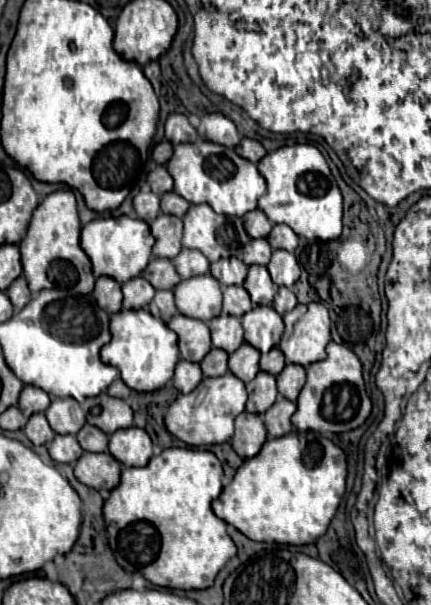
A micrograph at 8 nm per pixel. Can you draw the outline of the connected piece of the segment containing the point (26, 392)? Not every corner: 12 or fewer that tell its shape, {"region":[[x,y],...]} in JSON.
{"region":[[24,386],[18,408],[30,418],[44,412],[50,396],[36,388]]}

